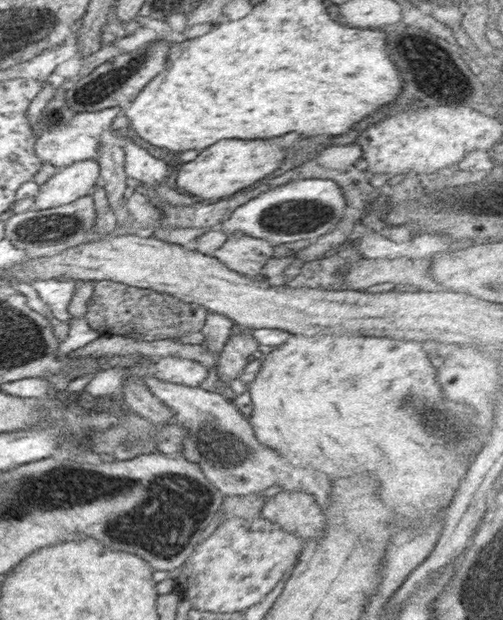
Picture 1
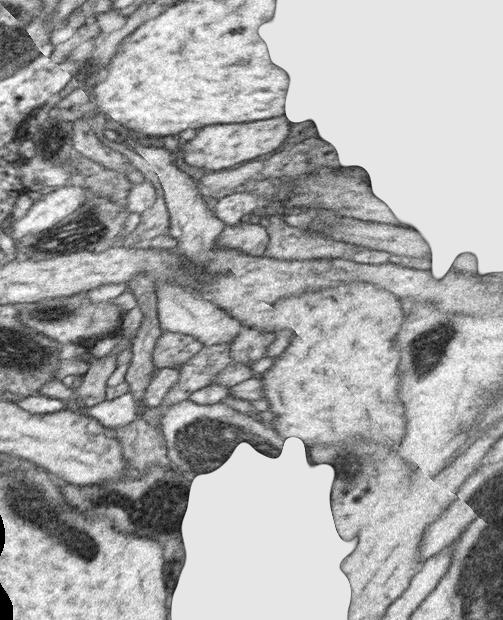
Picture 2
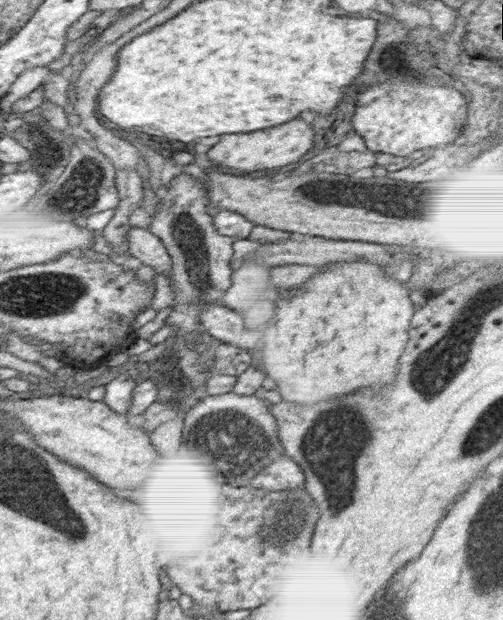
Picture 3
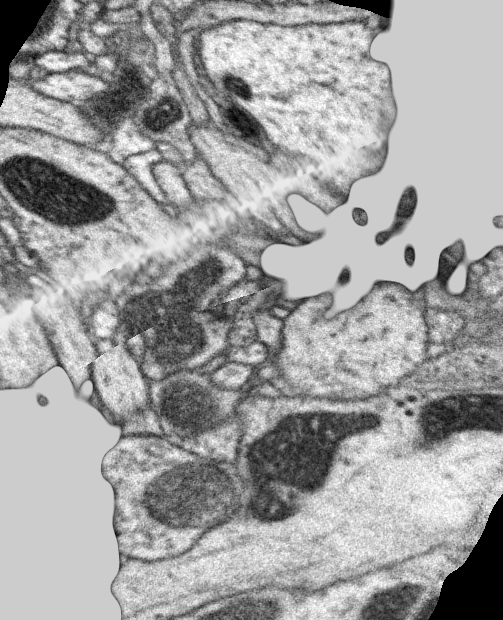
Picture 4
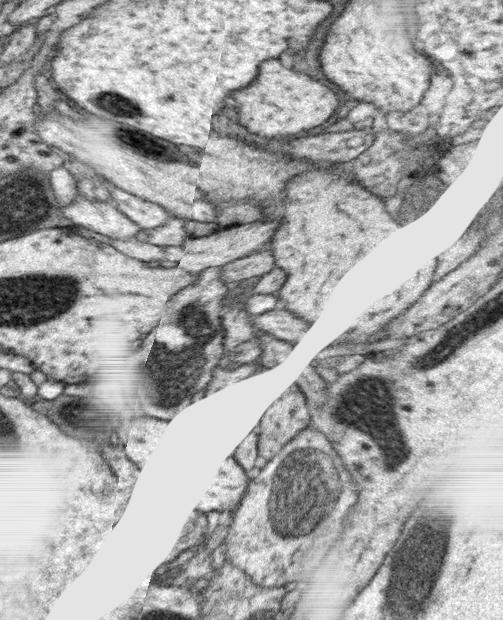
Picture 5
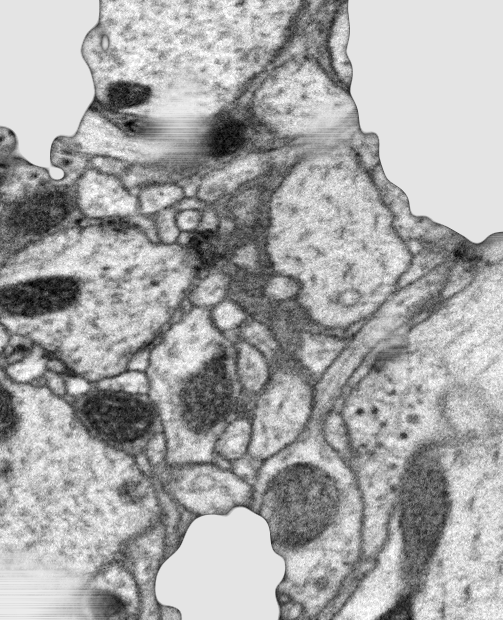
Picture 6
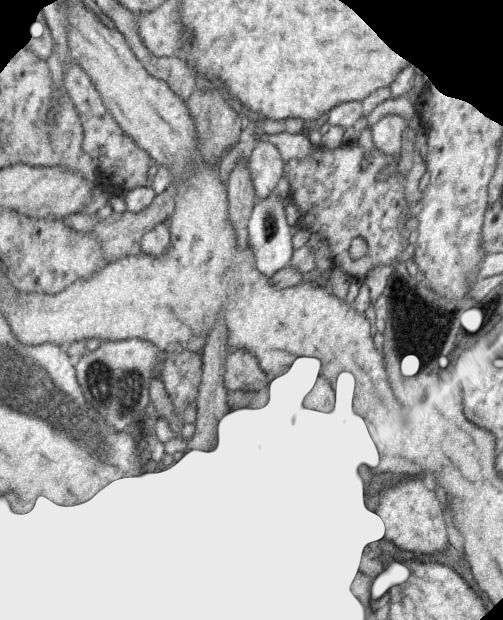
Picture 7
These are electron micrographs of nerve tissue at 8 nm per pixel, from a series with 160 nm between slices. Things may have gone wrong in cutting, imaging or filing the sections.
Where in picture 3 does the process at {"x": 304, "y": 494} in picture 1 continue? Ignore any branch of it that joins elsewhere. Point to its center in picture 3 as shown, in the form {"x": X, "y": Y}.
{"x": 284, "y": 474}

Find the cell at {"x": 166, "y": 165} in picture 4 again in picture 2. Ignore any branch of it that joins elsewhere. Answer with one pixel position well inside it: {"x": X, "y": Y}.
{"x": 179, "y": 312}

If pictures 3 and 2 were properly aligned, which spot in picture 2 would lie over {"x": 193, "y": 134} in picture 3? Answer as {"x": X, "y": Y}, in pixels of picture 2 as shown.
{"x": 178, "y": 124}

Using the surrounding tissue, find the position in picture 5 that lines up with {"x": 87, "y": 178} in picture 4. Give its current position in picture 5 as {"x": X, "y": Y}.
{"x": 41, "y": 269}

